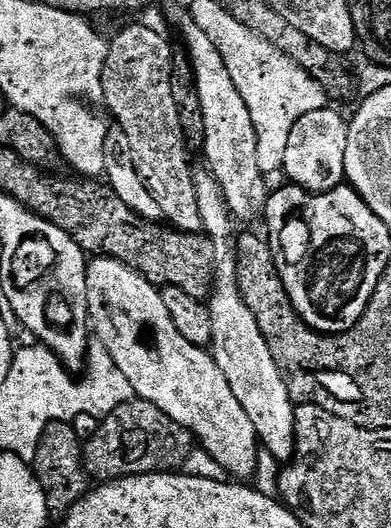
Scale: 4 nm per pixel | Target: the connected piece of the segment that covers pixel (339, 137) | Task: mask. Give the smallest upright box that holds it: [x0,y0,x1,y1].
[282,106,349,193]

